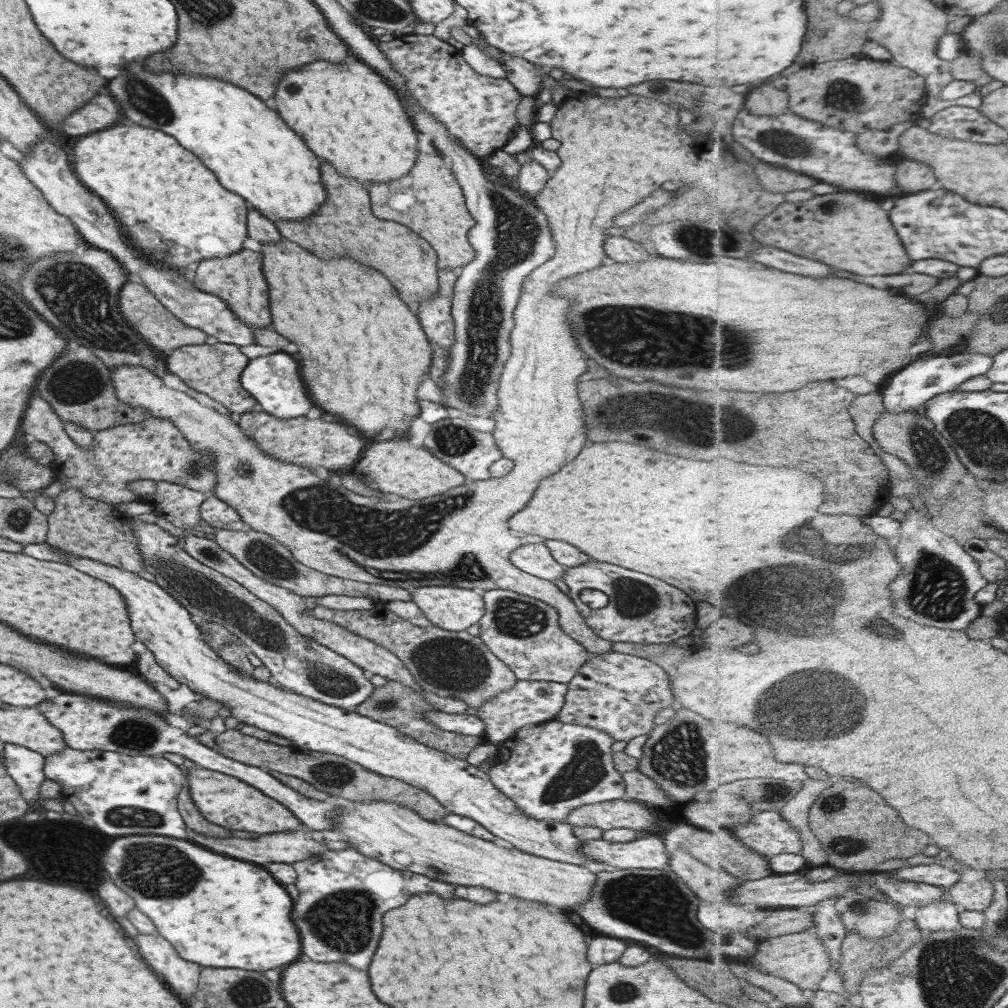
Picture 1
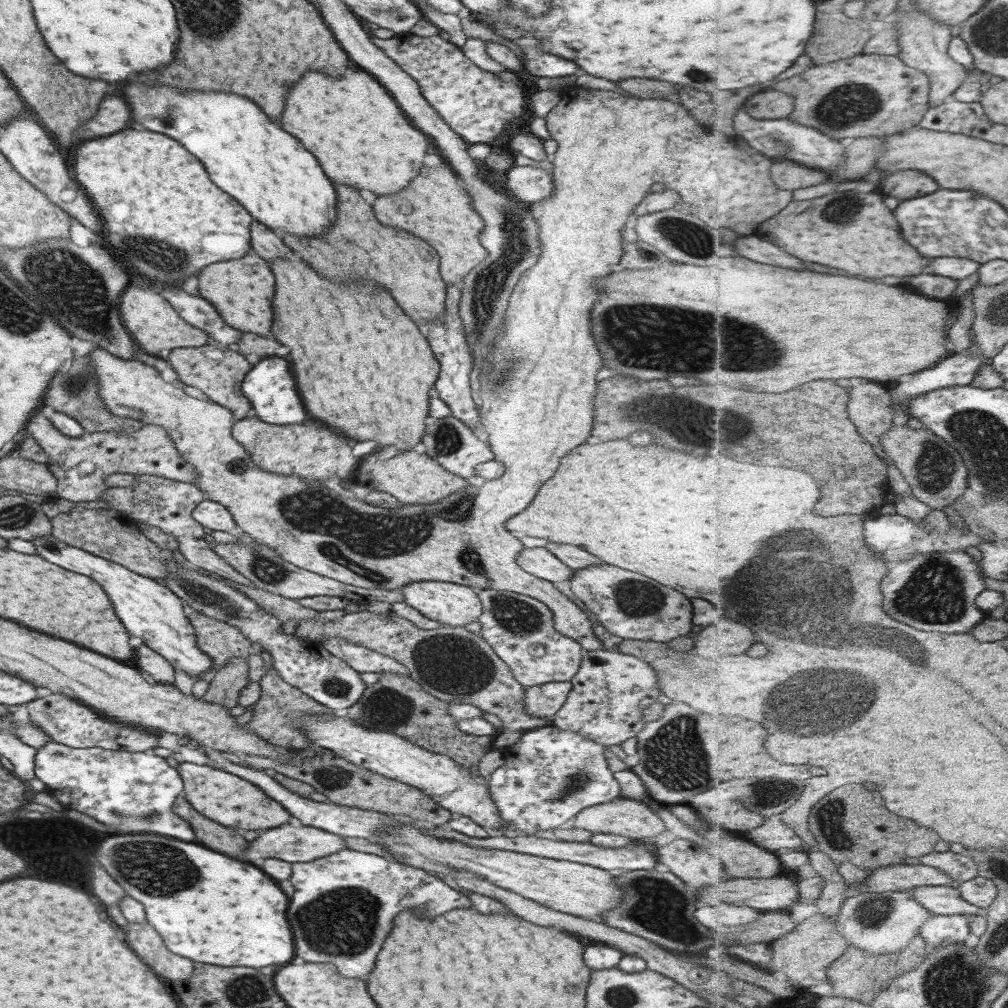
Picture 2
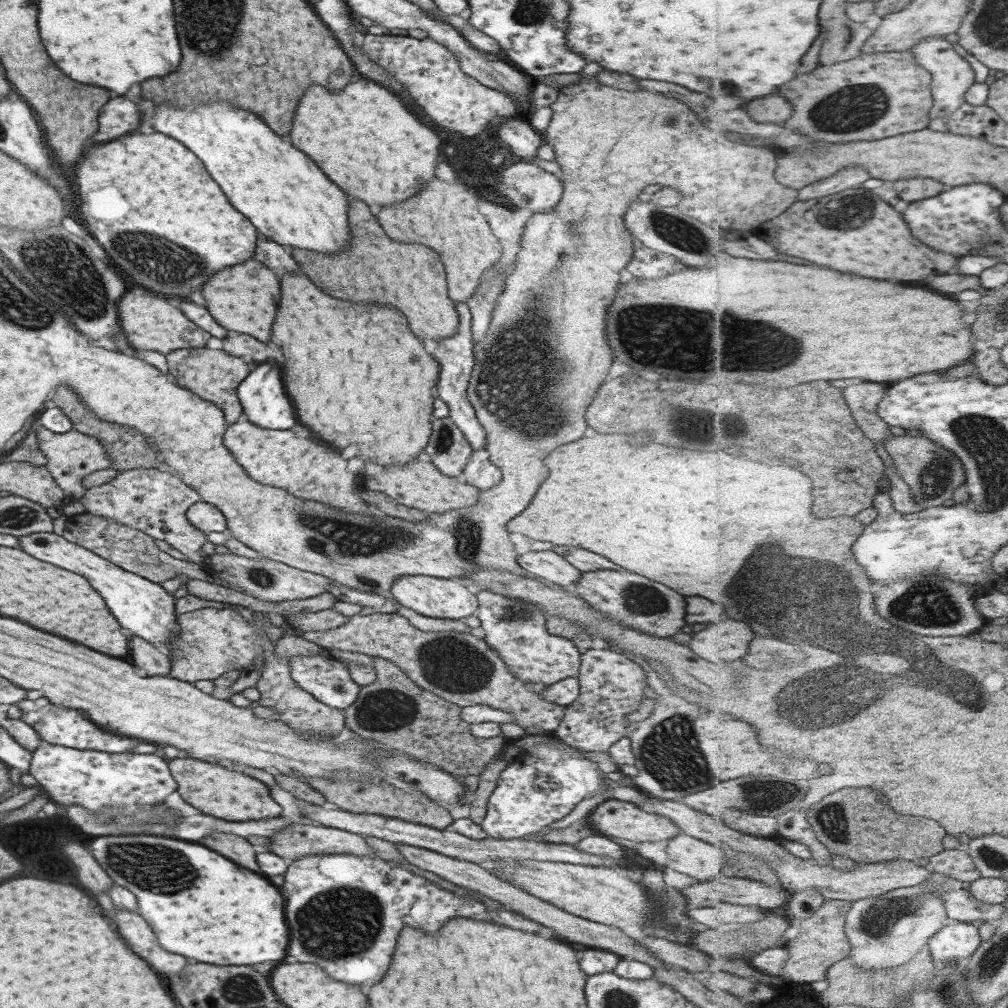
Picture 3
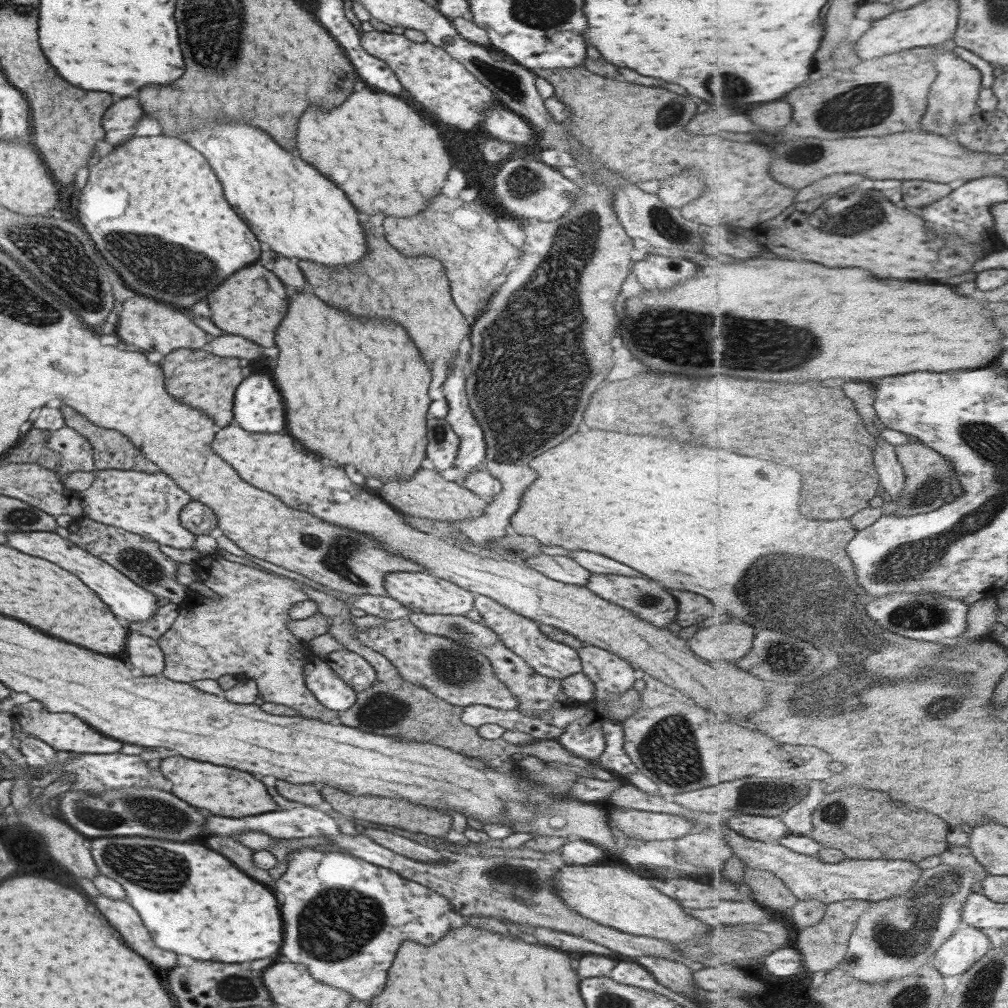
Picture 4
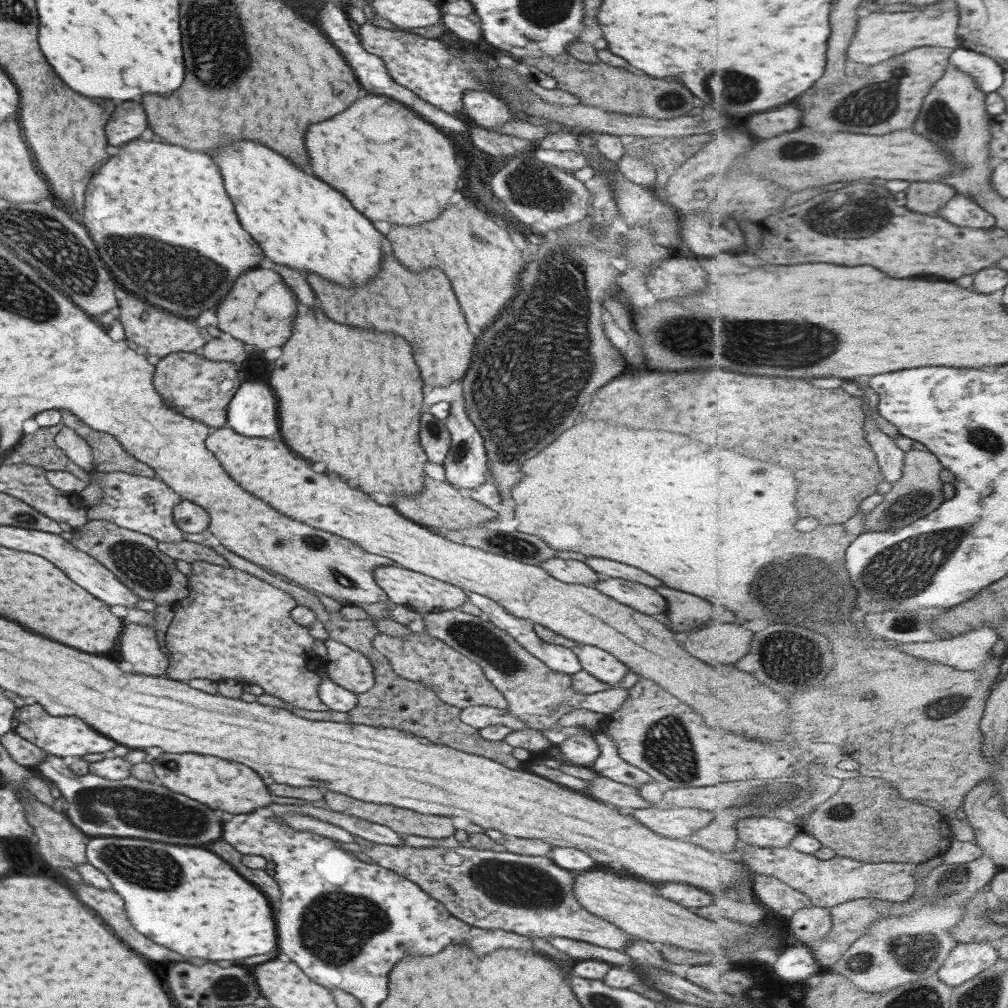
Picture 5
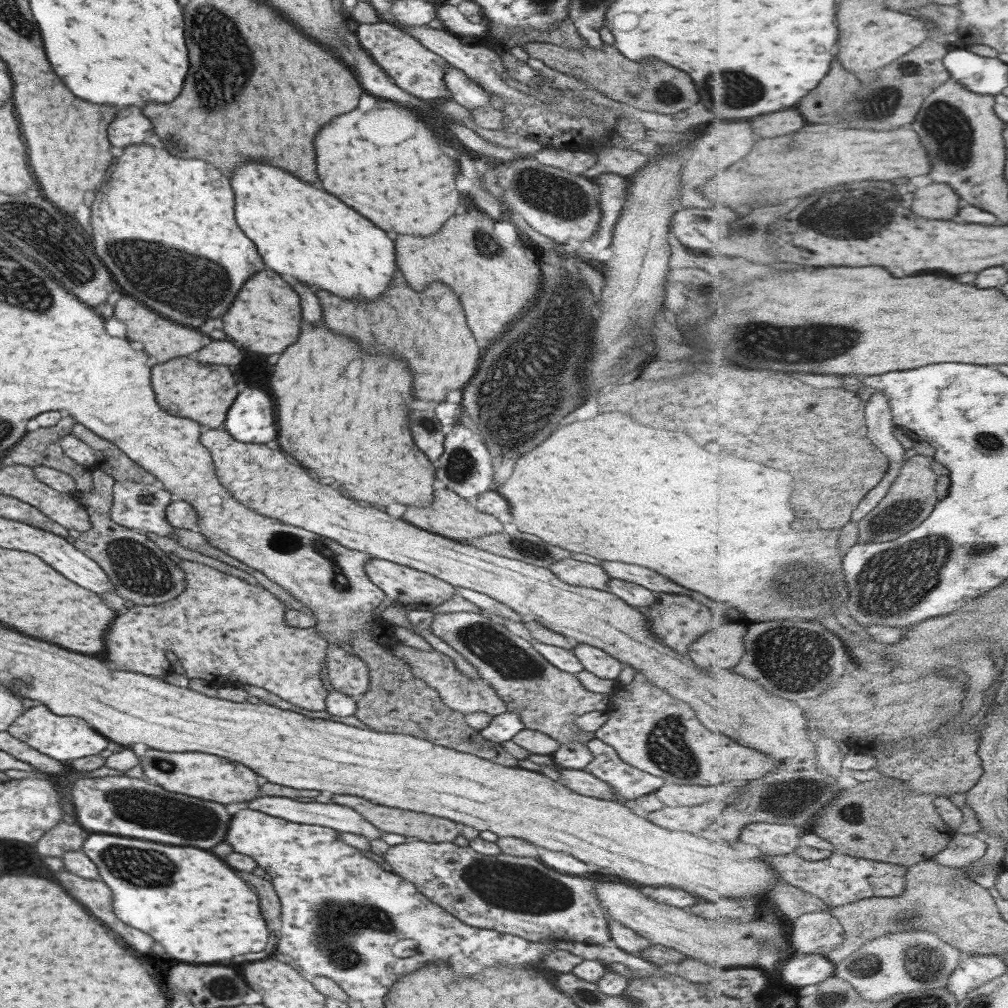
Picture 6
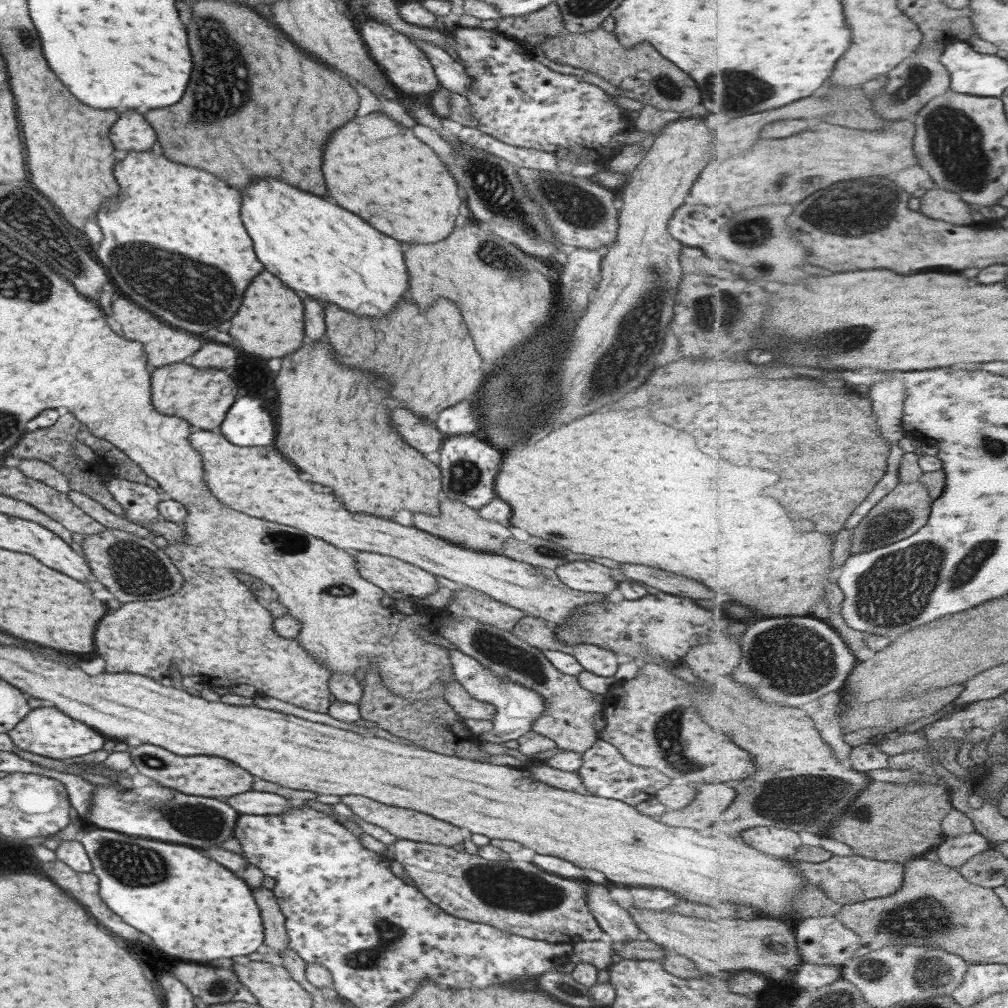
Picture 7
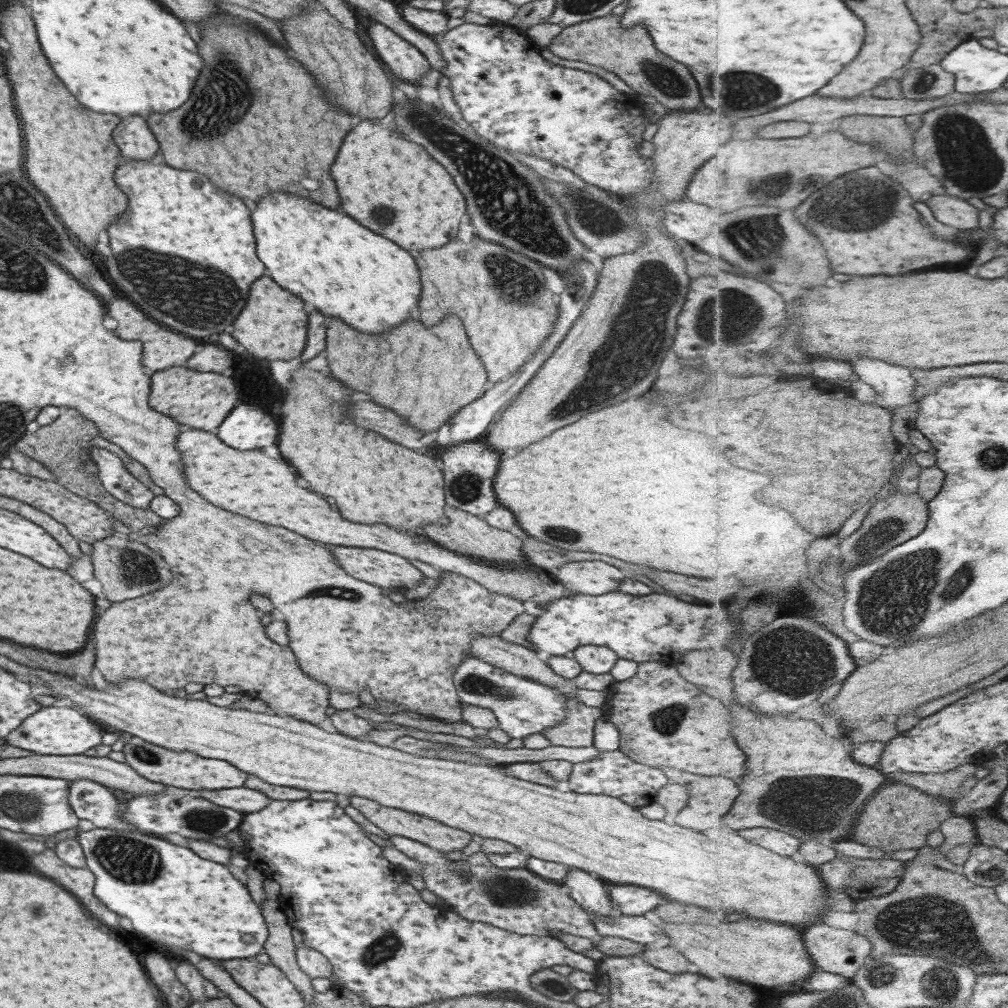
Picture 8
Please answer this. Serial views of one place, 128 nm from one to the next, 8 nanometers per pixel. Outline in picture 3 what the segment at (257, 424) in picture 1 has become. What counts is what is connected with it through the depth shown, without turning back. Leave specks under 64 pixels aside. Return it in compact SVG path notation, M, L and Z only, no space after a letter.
M237 420L226 425L222 438L227 451L245 469L245 473L259 484L285 489L293 496L321 501L337 509L351 513L365 513L383 516L383 510L376 510L365 504L363 495L356 497L358 490L353 484L353 476L347 470L347 460L339 456L325 442L315 438L297 438L291 430L267 430L259 428L247 420Z

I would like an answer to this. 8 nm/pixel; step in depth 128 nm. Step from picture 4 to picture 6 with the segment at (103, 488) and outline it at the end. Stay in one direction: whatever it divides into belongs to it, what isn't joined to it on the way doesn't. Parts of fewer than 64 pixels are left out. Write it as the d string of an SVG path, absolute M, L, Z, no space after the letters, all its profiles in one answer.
M114 481L110 519L115 524L134 531L153 532L153 534L158 534L159 536L171 537L173 527L166 521L166 506L172 500L172 494L169 494L158 483L145 484L133 481Z

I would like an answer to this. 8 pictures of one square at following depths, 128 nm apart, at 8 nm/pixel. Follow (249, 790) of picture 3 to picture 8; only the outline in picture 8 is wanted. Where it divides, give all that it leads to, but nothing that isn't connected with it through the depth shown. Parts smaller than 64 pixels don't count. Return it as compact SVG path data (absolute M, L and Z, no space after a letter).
M131 738L129 744L123 748L124 762L129 765L139 776L151 782L185 788L185 790L223 790L223 788L241 788L247 774L239 772L225 760L211 760L199 758L191 752L171 752L165 748L157 748L153 744L145 744L137 738Z

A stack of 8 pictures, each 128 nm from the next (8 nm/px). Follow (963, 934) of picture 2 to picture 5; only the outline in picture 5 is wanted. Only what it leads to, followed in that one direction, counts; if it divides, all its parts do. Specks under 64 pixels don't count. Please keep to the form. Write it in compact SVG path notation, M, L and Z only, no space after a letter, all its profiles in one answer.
M957 942L936 975L948 985L958 987L988 970L999 959L999 951L991 942Z

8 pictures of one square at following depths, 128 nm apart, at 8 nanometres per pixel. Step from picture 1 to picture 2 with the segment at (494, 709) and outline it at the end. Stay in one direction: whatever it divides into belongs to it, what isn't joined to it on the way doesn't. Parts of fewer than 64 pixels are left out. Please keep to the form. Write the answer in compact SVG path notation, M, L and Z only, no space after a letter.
M551 681L525 687L520 700L523 713L531 717L552 718L566 700L569 689L571 689L570 681Z

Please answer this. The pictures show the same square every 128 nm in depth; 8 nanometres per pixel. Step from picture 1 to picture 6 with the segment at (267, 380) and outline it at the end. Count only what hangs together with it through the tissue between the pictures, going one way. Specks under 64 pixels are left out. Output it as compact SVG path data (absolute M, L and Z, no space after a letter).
M245 388L227 410L225 430L239 442L269 442L275 438L273 402L257 388Z

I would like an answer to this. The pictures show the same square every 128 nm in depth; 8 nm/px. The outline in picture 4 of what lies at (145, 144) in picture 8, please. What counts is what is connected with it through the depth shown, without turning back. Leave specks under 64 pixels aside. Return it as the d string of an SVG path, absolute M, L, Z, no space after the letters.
M123 98L111 104L101 116L101 124L105 130L105 142L117 144L125 140L127 136L131 136L141 115L141 108L135 98Z

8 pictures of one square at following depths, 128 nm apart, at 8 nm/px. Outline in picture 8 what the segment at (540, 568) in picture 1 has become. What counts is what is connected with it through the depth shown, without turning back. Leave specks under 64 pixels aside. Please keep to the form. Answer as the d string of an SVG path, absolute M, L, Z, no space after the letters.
M579 559L563 564L553 569L556 579L571 593L581 595L599 596L605 592L618 590L619 583L624 578L624 574L618 568L601 561L583 561Z

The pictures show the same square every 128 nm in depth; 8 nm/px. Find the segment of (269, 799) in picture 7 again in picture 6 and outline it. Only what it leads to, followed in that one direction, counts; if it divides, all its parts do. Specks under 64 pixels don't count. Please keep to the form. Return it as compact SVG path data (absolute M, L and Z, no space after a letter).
M275 796L273 798L257 798L257 800L251 800L247 802L247 808L251 810L259 810L259 812L265 812L269 816L277 816L277 818L283 818L287 822L298 824L317 824L317 826L323 826L324 828L333 829L338 832L348 832L353 834L361 834L365 836L367 840L377 840L381 838L381 831L375 826L372 826L367 820L364 820L361 815L351 808L339 804L333 803L317 803L315 801L303 803L295 801L295 799L283 798Z

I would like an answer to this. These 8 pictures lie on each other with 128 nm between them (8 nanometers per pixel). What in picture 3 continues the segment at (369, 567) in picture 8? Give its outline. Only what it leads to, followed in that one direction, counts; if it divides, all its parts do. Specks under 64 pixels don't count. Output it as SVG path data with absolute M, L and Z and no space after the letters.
M399 576L390 586L394 600L405 608L410 608L429 618L441 618L463 621L467 616L475 614L477 608L476 595L471 594L463 585L454 579L433 578L431 576Z

